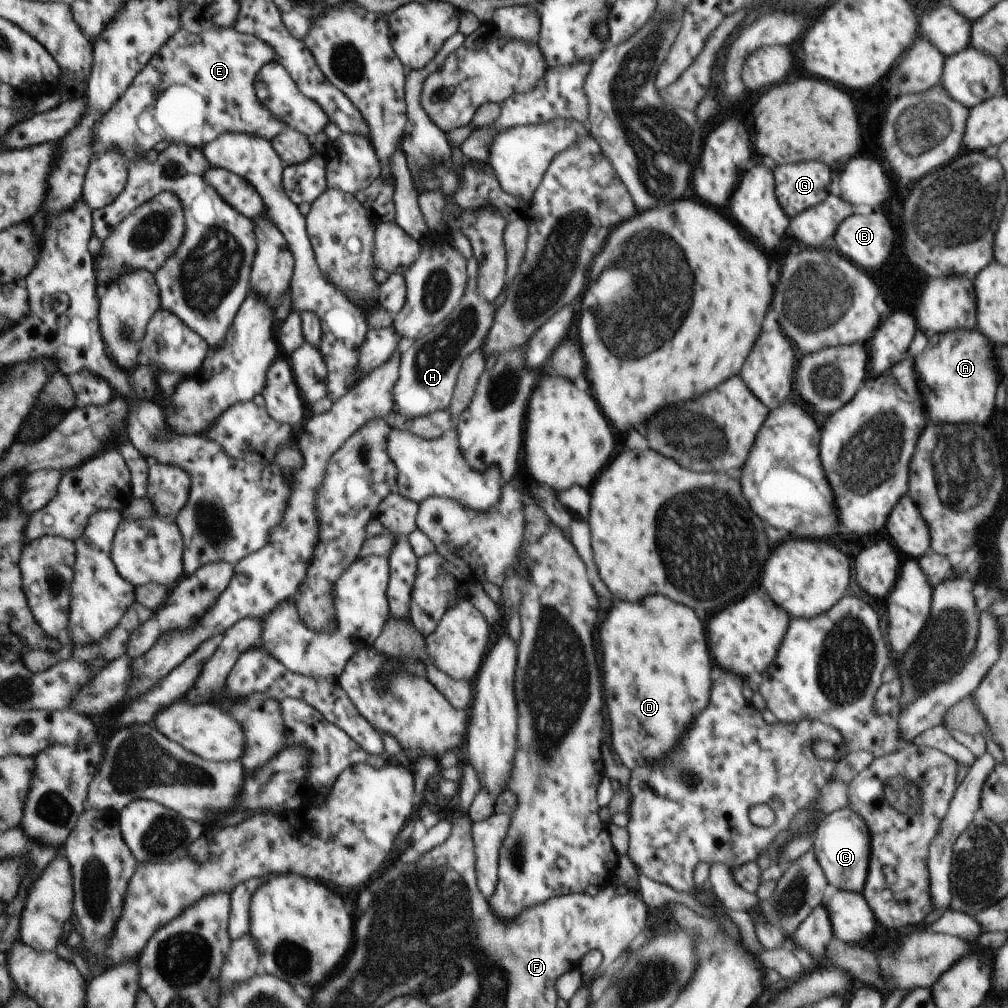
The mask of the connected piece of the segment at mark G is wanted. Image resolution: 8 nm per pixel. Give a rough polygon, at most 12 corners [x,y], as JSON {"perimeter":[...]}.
{"perimeter":[[822,162],[778,165],[776,198],[789,218],[824,202]]}

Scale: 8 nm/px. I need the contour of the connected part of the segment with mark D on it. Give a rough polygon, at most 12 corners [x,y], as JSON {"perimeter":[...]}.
{"perimeter":[[654,594],[598,628],[628,770],[708,706],[700,618]]}

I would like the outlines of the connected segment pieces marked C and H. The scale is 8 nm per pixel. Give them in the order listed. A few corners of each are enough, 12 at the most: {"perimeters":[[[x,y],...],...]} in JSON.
{"perimeters":[[[844,807],[824,816],[812,849],[828,884],[863,892],[868,826]],[[476,290],[405,345],[393,409],[408,420],[447,410],[462,362],[484,343],[494,303]]]}

